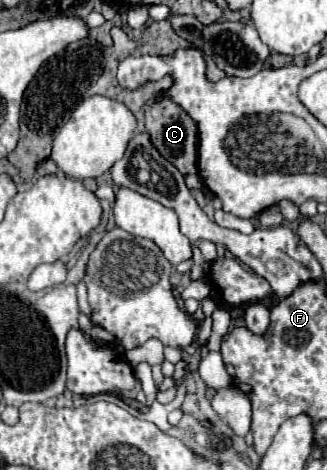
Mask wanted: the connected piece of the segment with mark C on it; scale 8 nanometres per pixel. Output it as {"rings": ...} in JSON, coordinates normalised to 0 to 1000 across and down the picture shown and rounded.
{"rings":[[[498,211],[492,219],[443,228],[443,270],[462,287],[480,321],[523,343],[554,368],[602,368],[602,270],[590,253],[529,215]]]}

